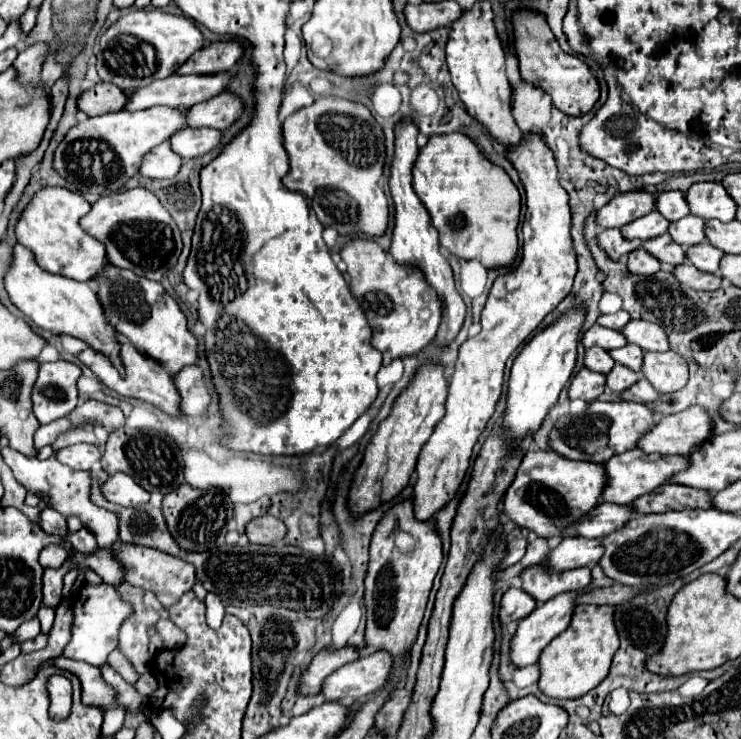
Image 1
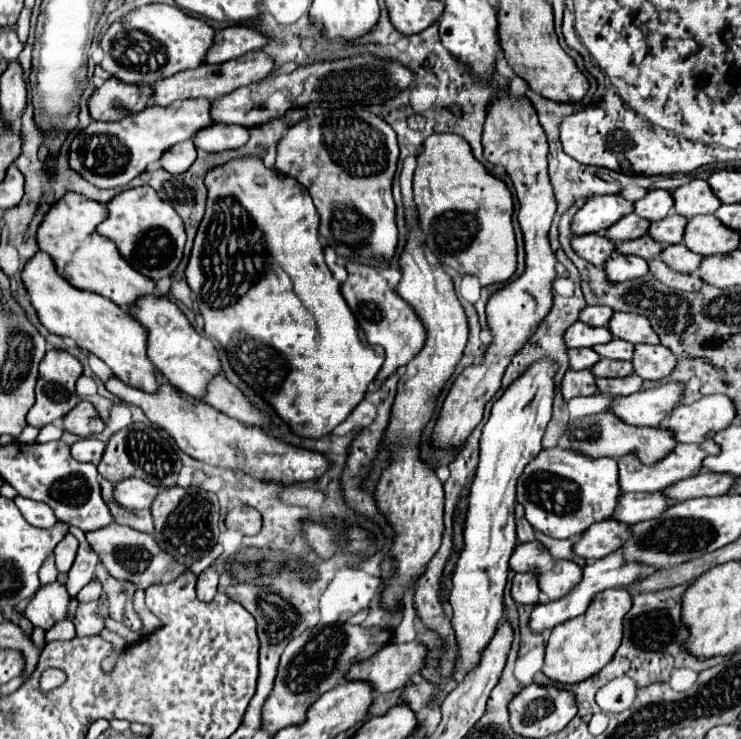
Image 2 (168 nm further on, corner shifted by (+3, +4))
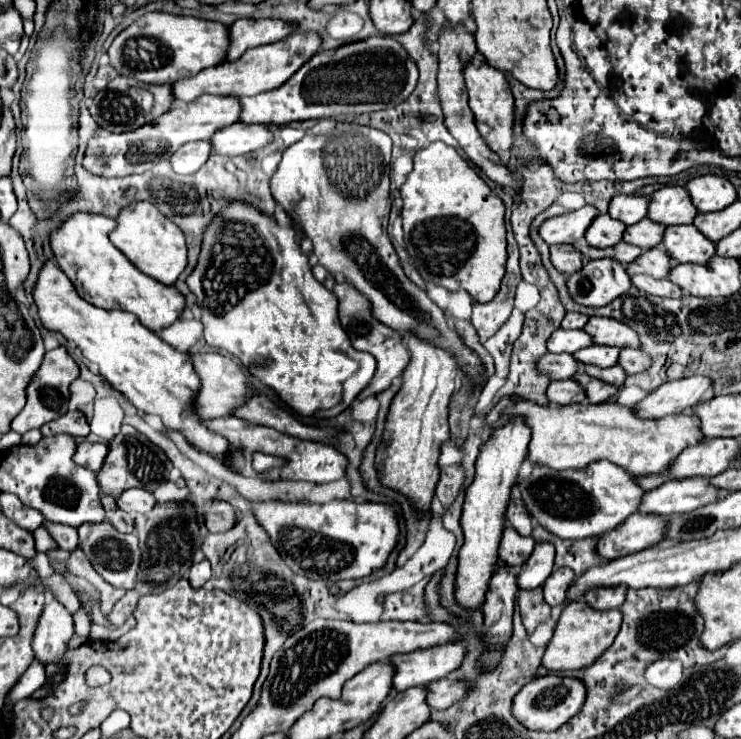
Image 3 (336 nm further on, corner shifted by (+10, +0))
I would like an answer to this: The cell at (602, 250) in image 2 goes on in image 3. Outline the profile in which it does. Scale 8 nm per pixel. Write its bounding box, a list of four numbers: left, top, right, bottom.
[550,245,584,275]

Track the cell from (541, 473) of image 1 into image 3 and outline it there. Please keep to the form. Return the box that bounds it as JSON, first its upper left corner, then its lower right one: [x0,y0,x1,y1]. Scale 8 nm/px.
[520,461,646,541]

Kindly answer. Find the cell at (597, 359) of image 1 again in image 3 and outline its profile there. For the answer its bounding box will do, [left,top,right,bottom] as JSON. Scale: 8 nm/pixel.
[538,353,578,379]

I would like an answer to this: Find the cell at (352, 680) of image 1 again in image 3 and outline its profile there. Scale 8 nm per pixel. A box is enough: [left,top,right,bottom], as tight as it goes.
[392,643,466,691]

